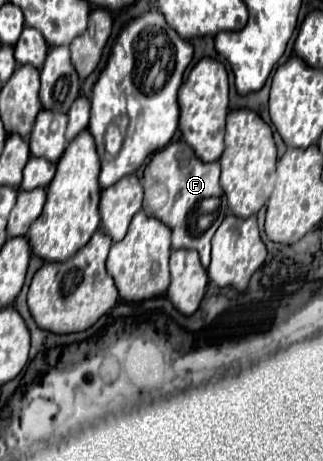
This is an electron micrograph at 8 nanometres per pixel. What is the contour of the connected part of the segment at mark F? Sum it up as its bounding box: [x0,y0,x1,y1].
[143,140,227,268]

